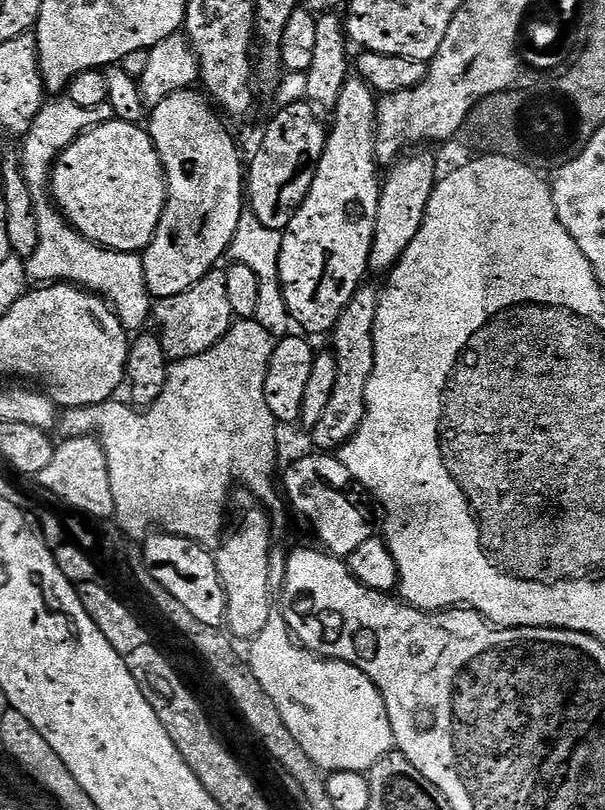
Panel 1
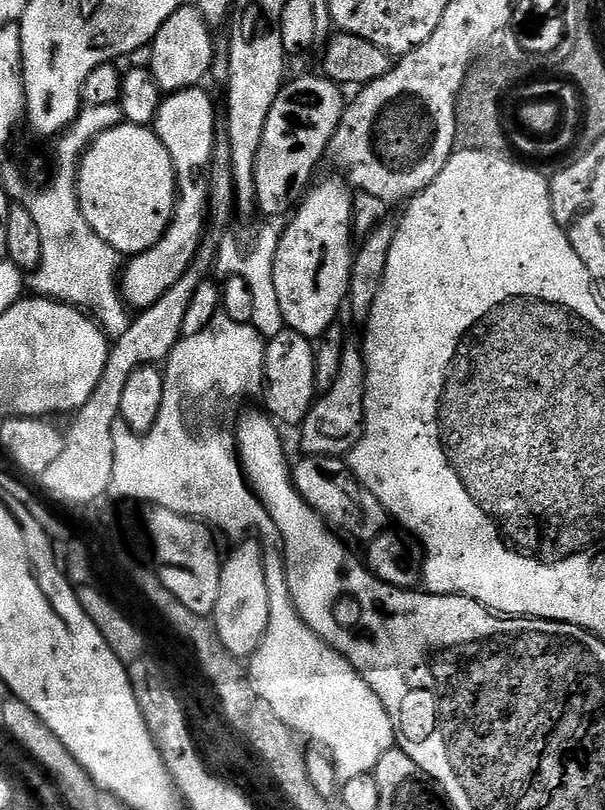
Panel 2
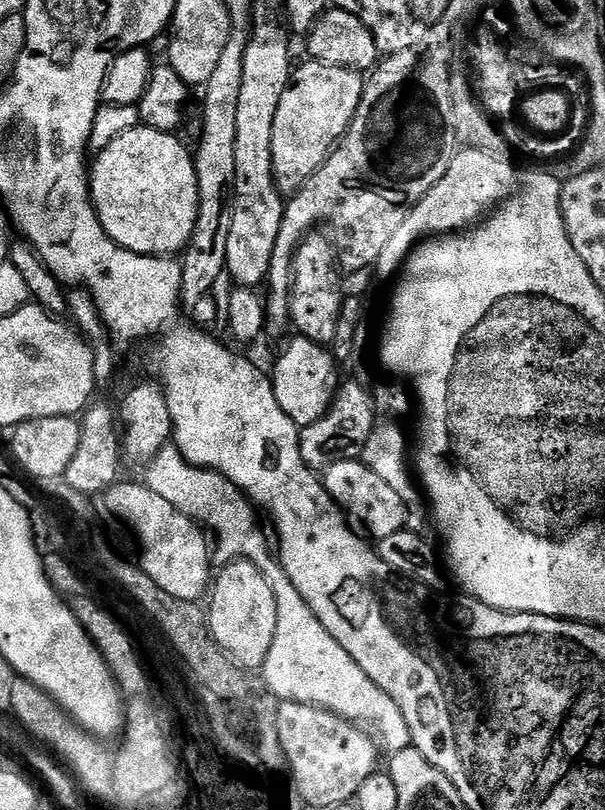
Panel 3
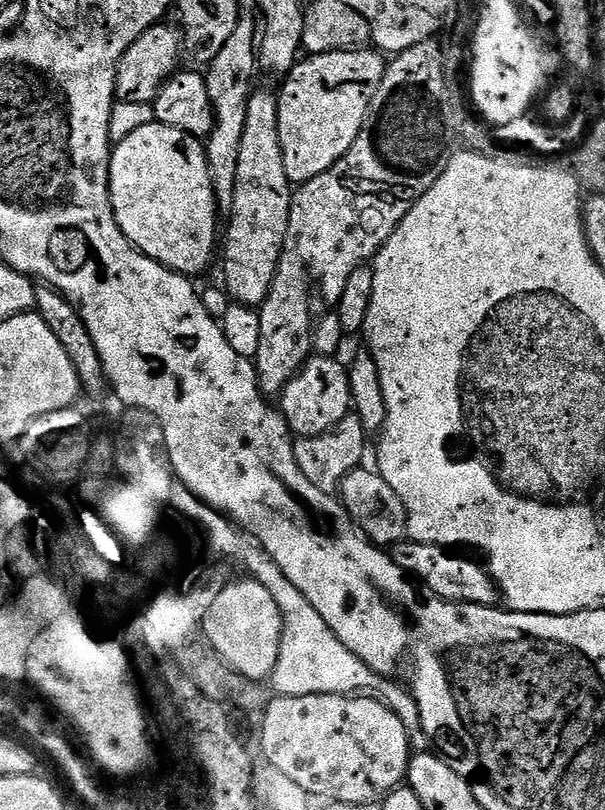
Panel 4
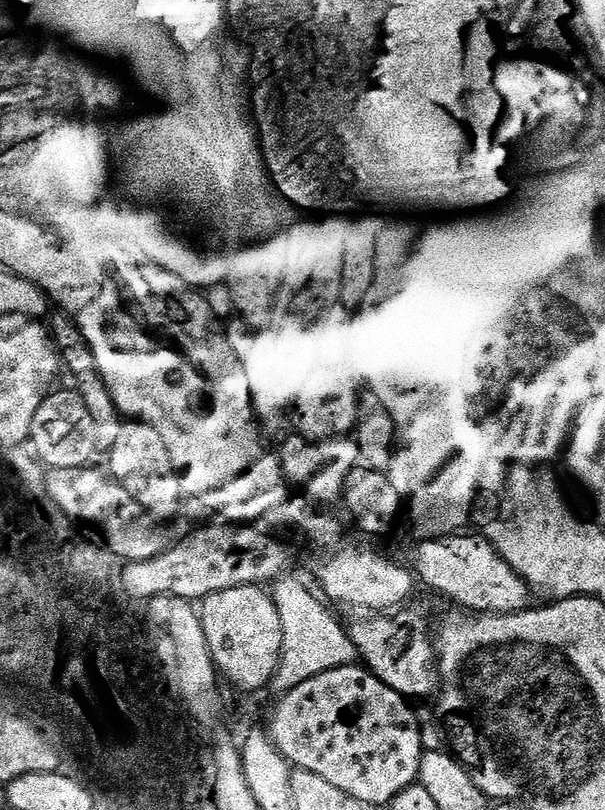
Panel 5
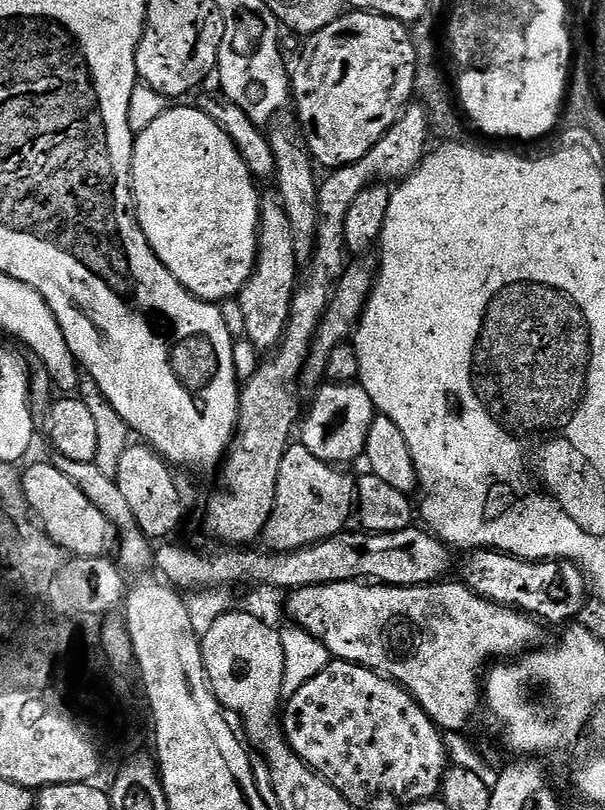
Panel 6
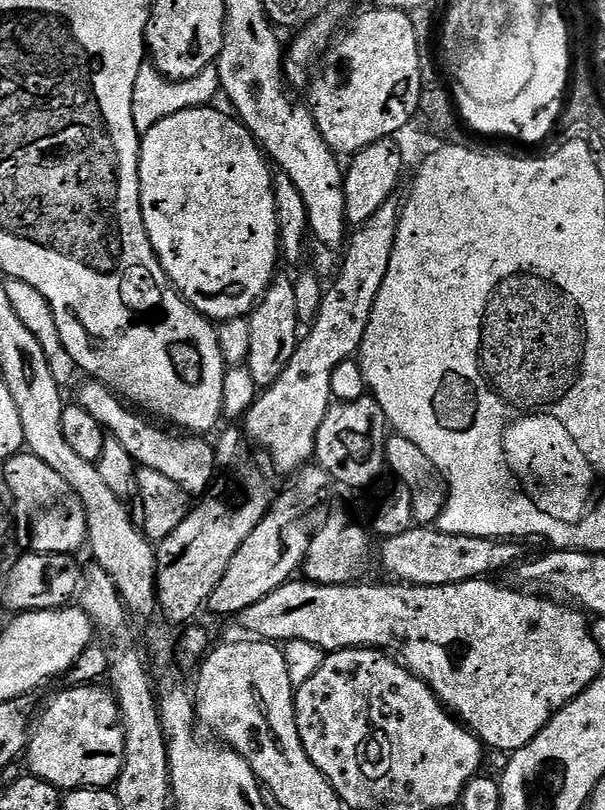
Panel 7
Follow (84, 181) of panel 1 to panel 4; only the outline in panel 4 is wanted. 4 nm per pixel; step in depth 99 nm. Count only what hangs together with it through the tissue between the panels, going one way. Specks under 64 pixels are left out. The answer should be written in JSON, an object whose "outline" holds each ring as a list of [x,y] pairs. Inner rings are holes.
{"outline":[[[150,123],[146,126],[138,126],[130,138],[119,141],[111,149],[110,159],[108,161],[108,194],[112,201],[112,213],[116,216],[116,225],[126,234],[126,238],[135,248],[146,253],[150,258],[154,258],[160,264],[164,264],[169,270],[179,272],[189,278],[196,278],[199,272],[204,272],[208,268],[208,263],[212,260],[212,255],[218,252],[218,232],[216,236],[216,212],[218,205],[216,203],[216,191],[212,189],[212,175],[208,165],[208,150],[202,143],[201,137],[192,136],[188,132],[178,130],[174,126],[165,124]]]}

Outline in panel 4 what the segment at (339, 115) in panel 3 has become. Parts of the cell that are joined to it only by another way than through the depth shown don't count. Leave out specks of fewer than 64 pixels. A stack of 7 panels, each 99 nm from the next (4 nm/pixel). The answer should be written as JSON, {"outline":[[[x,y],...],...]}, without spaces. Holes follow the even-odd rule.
{"outline":[[[361,46],[346,48],[342,52],[305,55],[286,73],[284,85],[278,88],[278,138],[282,142],[282,166],[286,166],[286,178],[291,184],[299,186],[318,178],[318,174],[326,174],[326,170],[330,170],[330,166],[338,163],[346,150],[354,146],[370,98],[374,98],[374,90],[378,90],[378,82],[384,77],[385,64],[385,57],[375,47]]]}

